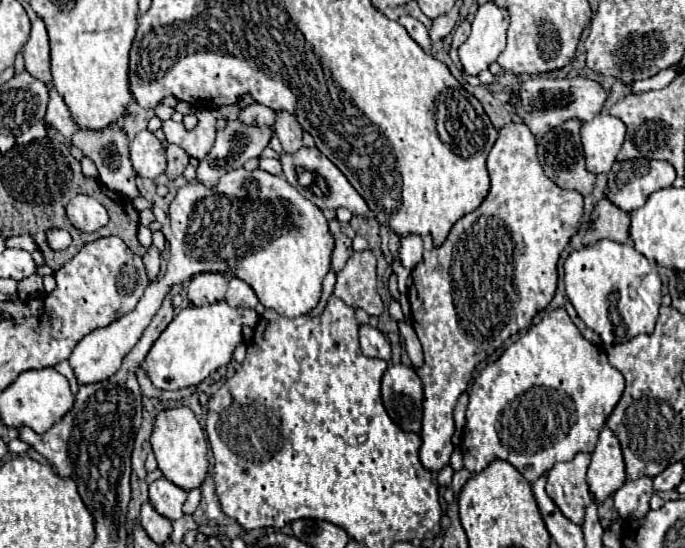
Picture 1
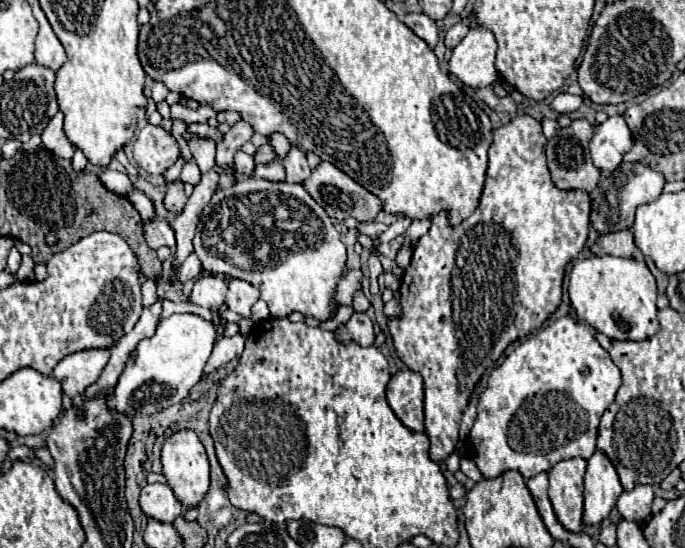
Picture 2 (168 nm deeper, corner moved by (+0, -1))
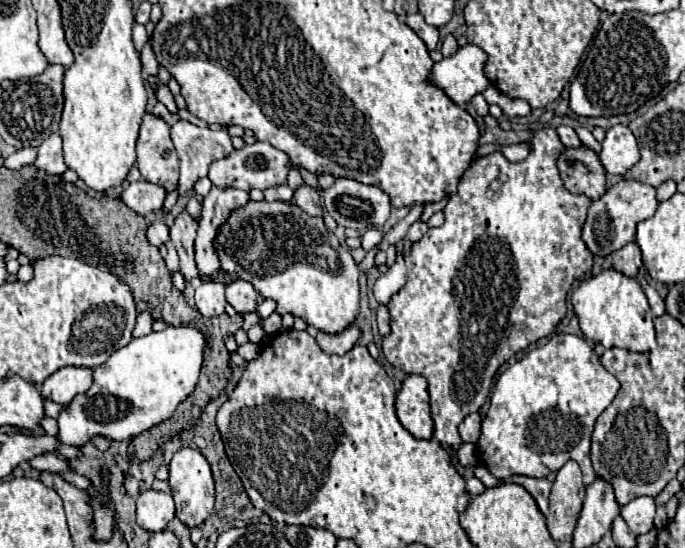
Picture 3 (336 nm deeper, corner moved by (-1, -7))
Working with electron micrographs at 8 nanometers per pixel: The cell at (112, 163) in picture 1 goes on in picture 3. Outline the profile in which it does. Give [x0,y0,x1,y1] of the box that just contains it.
[147,219,169,247]

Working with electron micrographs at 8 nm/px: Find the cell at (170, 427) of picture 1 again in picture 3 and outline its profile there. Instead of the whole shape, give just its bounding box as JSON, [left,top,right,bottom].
[169,449,215,529]

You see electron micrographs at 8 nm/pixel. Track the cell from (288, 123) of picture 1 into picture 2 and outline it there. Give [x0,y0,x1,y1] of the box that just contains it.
[282,145,310,183]

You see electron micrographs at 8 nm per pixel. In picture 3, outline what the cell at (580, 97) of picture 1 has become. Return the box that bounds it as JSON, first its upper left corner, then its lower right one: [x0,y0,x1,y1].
[557,125,581,147]

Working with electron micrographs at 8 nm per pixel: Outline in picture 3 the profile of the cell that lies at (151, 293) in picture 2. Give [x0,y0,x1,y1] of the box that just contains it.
[133,311,153,337]

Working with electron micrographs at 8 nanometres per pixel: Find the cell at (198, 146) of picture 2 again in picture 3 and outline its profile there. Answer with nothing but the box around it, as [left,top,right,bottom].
[209,141,291,191]

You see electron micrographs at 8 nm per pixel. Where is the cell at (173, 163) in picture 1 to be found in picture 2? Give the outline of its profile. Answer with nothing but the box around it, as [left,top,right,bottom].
[164,181,188,211]

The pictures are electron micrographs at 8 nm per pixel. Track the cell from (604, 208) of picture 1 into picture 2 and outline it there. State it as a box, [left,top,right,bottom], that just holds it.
[590,229,640,258]

